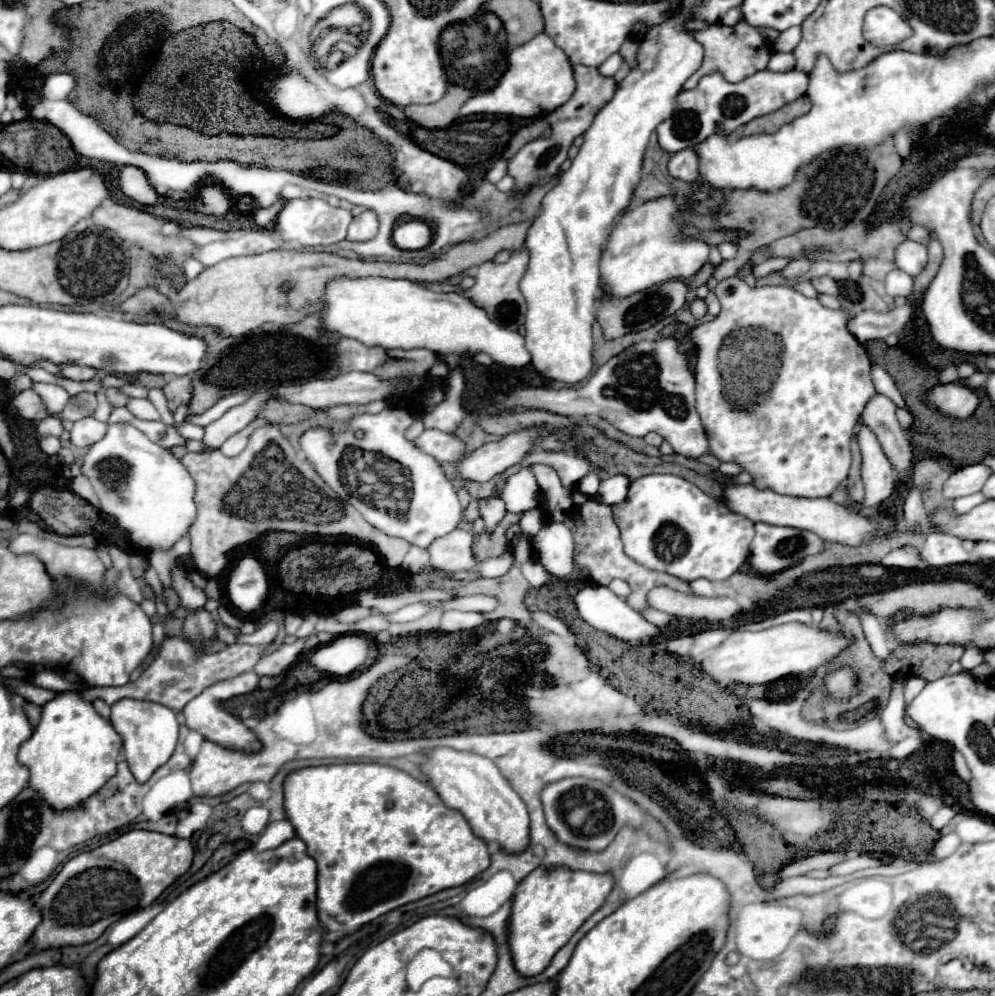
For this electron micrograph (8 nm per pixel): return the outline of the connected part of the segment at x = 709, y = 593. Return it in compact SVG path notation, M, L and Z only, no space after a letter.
M695 579L695 581L691 581L689 585L691 585L691 591L693 591L695 595L701 595L701 597L721 597L721 595L715 591L713 583L707 581L707 579Z

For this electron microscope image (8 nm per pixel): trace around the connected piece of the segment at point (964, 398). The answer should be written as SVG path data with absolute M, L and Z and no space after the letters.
M949 383L935 385L935 389L929 393L929 403L947 415L965 419L977 409L979 397L975 391L961 383Z

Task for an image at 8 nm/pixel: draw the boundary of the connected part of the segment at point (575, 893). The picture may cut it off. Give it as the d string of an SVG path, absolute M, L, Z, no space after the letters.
M535 869L517 887L511 899L511 921L507 921L507 945L513 967L521 977L535 977L547 969L555 953L573 937L573 933L605 903L613 889L609 873L585 873L555 869L551 873Z

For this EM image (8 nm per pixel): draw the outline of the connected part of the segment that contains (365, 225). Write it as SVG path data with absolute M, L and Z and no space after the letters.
M363 211L357 217L353 217L349 225L347 239L349 241L369 241L377 235L377 215L373 211Z

